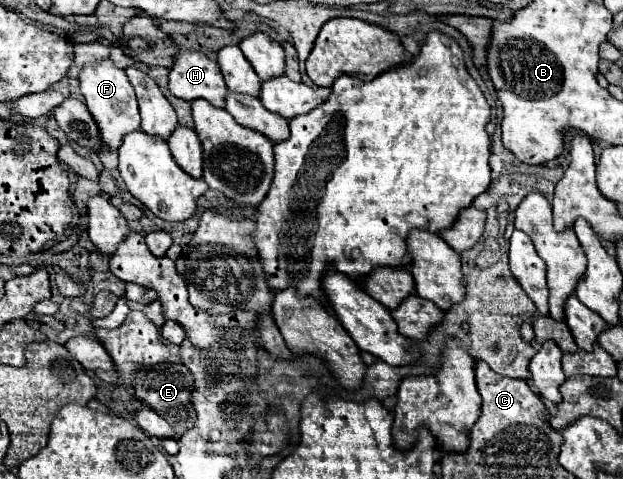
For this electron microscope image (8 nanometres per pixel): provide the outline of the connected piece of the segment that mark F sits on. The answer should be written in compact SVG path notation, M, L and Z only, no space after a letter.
M107 57L101 63L85 65L79 71L79 85L81 85L81 93L85 97L85 105L101 129L101 139L103 139L105 147L119 149L123 135L139 129L139 121L141 121L133 85L129 83L125 71L115 67L115 63Z

